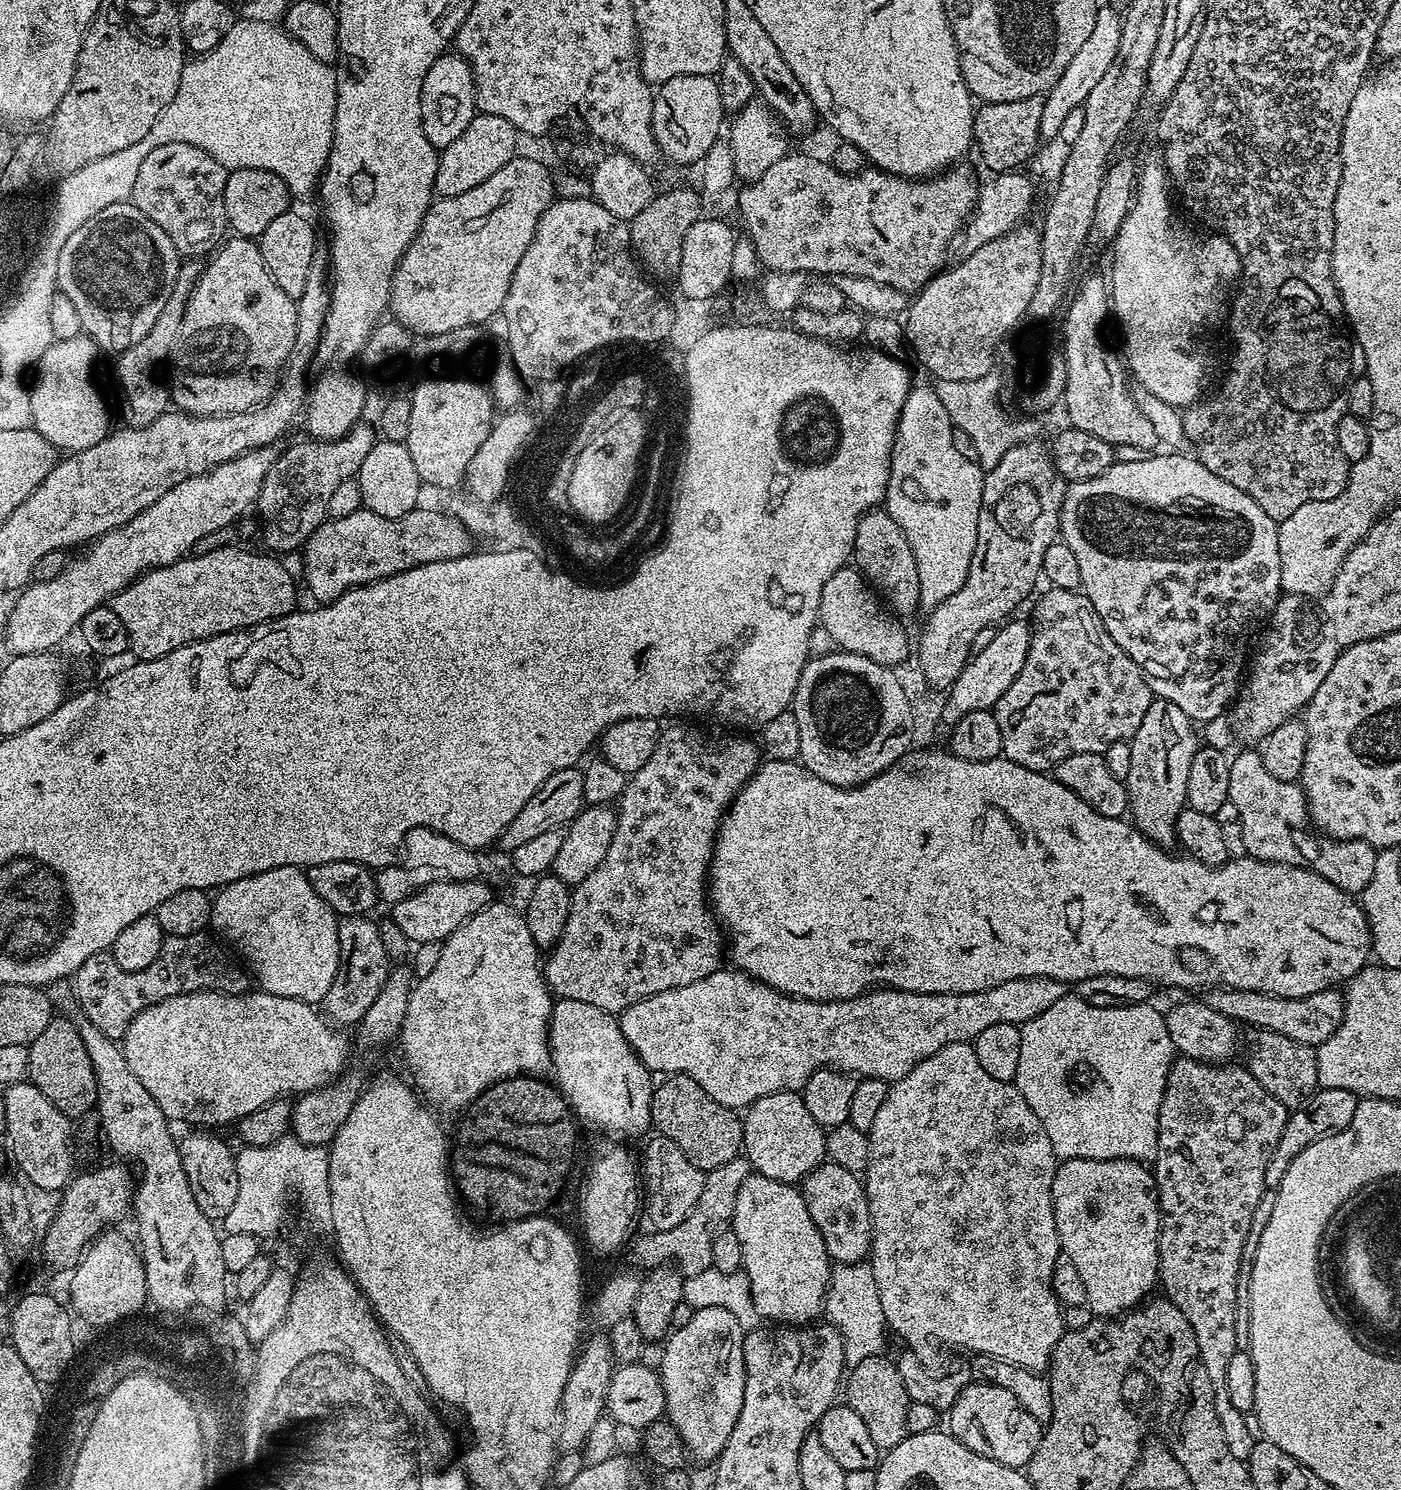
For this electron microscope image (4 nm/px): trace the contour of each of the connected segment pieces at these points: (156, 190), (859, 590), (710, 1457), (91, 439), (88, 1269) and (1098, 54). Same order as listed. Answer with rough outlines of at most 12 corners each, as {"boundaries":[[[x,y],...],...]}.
{"boundaries":[[[170,142],[146,154],[130,202],[181,257],[225,239],[229,169]],[[855,567],[839,568],[818,622],[841,651],[891,668],[909,657],[901,619]],[[697,1308],[663,1341],[668,1423],[714,1462],[742,1414],[745,1325]],[[53,340],[28,394],[31,427],[81,452],[110,431],[96,343]],[[105,1230],[77,1262],[74,1298],[103,1323],[137,1309],[146,1273]],[[1097,7],[1094,30],[1044,96],[1041,137],[1055,137],[1110,70],[1122,16]]]}

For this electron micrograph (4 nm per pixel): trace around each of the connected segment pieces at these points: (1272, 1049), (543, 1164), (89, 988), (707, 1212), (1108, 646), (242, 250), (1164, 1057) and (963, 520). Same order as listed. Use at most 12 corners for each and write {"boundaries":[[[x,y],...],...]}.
{"boundaries":[[[1256,1030],[1248,1072],[1289,1110],[1320,1088],[1316,1048]],[[489,1086],[451,1141],[484,1220],[547,1213],[577,1121],[559,1087]],[[165,936],[144,970],[111,951],[78,966],[83,1019],[119,1041],[135,1016],[183,992],[249,991],[219,939]],[[743,1154],[707,1172],[694,1210],[665,1232],[631,1241],[635,1267],[675,1262],[685,1277],[711,1268],[731,1221]],[[1049,587],[994,709],[1048,772],[1131,741],[1154,699],[1083,591]],[[255,239],[211,253],[170,353],[171,403],[233,416],[294,350]],[[1065,994],[1014,1083],[1057,1161],[1148,1162],[1174,1059],[1152,1002]],[[935,387],[900,408],[883,498],[920,608],[966,582],[985,471]]]}

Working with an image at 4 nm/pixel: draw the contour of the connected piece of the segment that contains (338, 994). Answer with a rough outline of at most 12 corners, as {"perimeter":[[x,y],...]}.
{"perimeter":[[377,921],[338,923],[338,974],[322,1012],[356,1026],[390,971]]}

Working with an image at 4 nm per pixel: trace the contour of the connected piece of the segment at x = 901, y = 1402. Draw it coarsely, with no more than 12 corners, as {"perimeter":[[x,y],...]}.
{"perimeter":[[862,1358],[846,1403],[877,1450],[908,1437],[909,1406],[895,1359]]}

